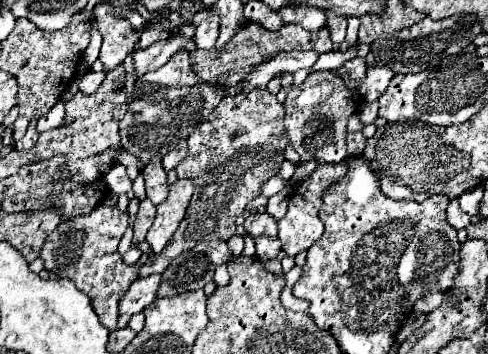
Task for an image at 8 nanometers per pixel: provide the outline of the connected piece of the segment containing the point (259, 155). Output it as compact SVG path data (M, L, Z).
M266 87L250 91L248 95L224 99L224 103L220 103L208 119L202 119L200 127L188 137L188 153L176 167L180 179L190 179L194 183L194 195L186 217L162 253L148 257L148 263L140 267L138 277L162 273L174 257L200 241L228 241L236 235L236 217L260 195L262 185L280 171L288 143L284 105L276 95L270 95Z

